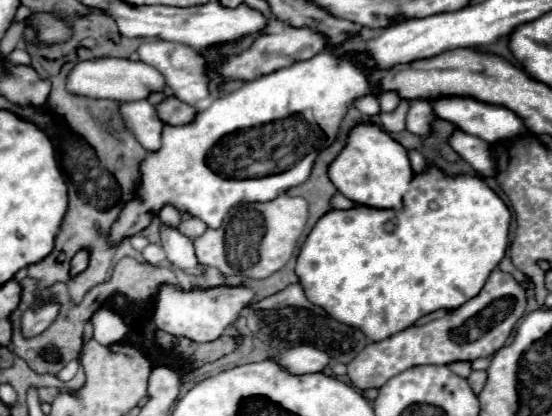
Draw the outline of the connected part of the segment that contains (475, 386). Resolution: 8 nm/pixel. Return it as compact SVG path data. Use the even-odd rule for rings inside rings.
M472 371L470 377L468 377L468 385L472 387L472 391L478 395L484 387L484 381L486 381L486 371Z

